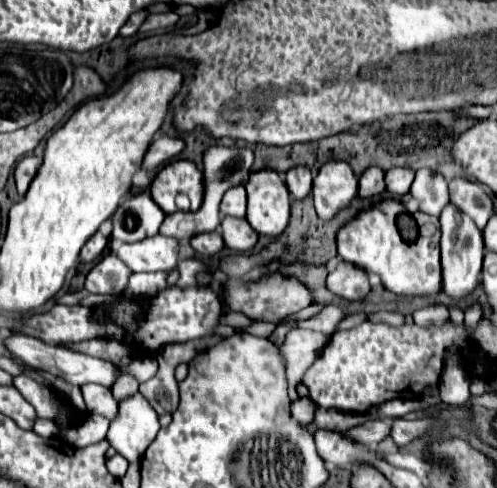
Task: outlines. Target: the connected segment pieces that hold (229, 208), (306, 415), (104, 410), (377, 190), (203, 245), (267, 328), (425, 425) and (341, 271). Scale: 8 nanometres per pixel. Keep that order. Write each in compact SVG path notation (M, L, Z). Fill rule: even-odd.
M237 185L231 187L229 191L225 191L223 201L221 201L221 215L223 217L237 217L243 219L245 217L245 205L247 205L247 195L245 195L245 187Z
M307 397L303 399L293 399L291 401L291 415L301 421L301 423L311 423L313 421L313 413L315 413L315 403Z
M93 383L85 385L83 387L83 399L85 399L85 405L87 405L89 413L103 415L109 421L113 421L119 413L117 399L111 395L111 389L107 389L103 385L93 385Z
M369 167L361 179L359 179L359 197L373 197L373 195L381 195L385 191L385 181L383 181L385 173L377 167Z
M213 231L209 235L197 235L197 239L191 239L191 247L205 259L213 259L223 251L223 237Z
M255 321L251 327L245 327L245 333L257 335L257 337L269 337L269 333L275 329L273 323L265 323L265 321Z
M395 419L391 423L391 437L393 441L403 447L415 437L423 435L433 425L433 419L421 419L421 421L407 421L407 419Z
M341 261L327 277L327 289L347 301L361 301L369 293L369 277L359 267Z

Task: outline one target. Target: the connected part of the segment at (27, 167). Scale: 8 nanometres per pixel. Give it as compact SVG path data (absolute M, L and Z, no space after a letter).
M25 157L25 159L21 159L17 163L17 167L15 167L15 181L17 181L17 191L19 191L21 197L29 189L29 183L37 175L37 169L39 169L39 165L37 165L35 157Z

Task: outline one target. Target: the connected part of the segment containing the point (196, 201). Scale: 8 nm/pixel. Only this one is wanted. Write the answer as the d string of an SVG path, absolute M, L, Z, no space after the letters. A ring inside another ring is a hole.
M171 161L151 183L151 197L167 215L177 211L175 199L179 193L185 193L191 199L193 213L199 211L205 195L205 179L193 161Z

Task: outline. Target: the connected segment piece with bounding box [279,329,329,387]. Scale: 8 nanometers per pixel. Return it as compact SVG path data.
M293 329L285 337L283 345L279 347L283 359L285 359L285 373L289 387L295 387L299 383L301 373L317 359L317 353L321 353L321 347L327 343L329 335L315 333L309 329Z

